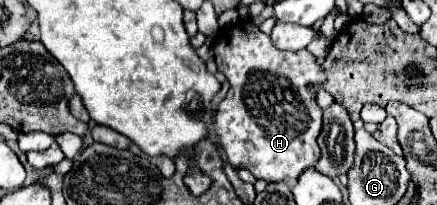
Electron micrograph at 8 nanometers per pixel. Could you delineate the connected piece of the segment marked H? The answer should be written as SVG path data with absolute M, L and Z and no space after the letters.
M243 19L243 25L237 25L232 31L223 31L221 35L217 35L213 43L213 55L217 69L227 77L231 85L225 99L217 105L213 117L217 147L223 151L227 163L247 169L257 179L265 181L297 179L303 169L313 167L321 155L317 147L317 137L323 123L321 109L315 97L317 91L325 85L325 69L317 63L315 55L307 49L287 53L275 49L269 35L265 35L251 19Z

